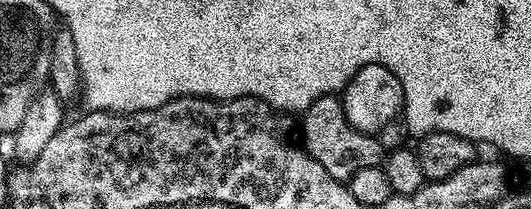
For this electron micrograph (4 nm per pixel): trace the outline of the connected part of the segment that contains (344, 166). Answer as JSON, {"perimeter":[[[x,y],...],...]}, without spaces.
{"perimeter":[[[336,95],[324,96],[307,106],[299,120],[299,136],[311,158],[315,158],[315,162],[319,162],[319,166],[323,166],[331,178],[342,182],[348,182],[355,173],[367,166],[380,165],[383,160],[378,137],[351,126],[344,114],[342,101]]]}

